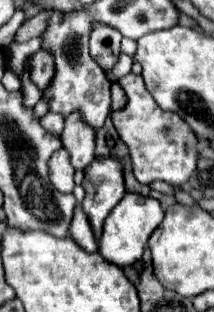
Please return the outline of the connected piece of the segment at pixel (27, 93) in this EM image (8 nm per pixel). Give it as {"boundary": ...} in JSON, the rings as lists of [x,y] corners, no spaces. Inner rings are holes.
{"boundary":[[[28,58],[24,61],[24,74],[22,77],[22,91],[24,97],[24,105],[33,108],[35,104],[42,98],[42,92],[38,87],[30,80],[30,75],[28,74]]]}

